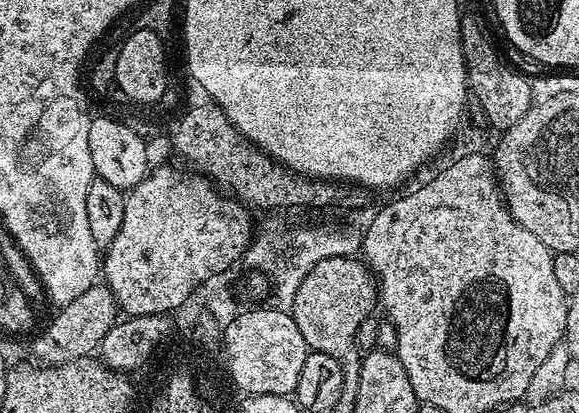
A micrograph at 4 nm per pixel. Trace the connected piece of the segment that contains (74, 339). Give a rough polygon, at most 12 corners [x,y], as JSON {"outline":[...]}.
{"outline":[[94,285],[58,311],[33,343],[38,364],[90,358],[119,319]]}

